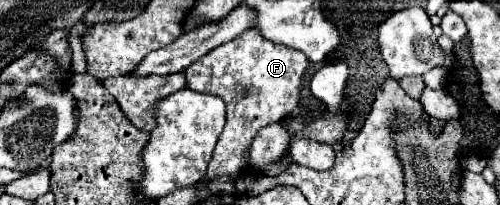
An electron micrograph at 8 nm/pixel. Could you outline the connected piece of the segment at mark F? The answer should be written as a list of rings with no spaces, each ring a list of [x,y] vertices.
[[[251,31],[251,35],[239,35],[237,39],[215,47],[185,71],[189,89],[219,95],[227,105],[227,125],[217,141],[207,169],[207,179],[221,175],[237,179],[241,175],[243,167],[247,165],[249,145],[259,129],[283,121],[297,109],[299,87],[307,65],[309,59],[305,53],[271,43],[261,37],[261,33]]]

